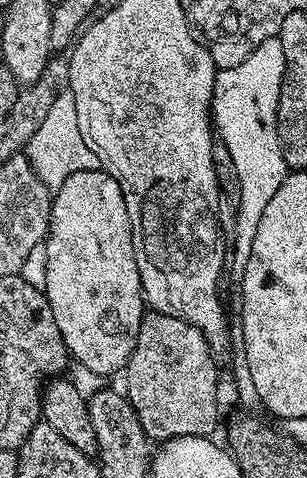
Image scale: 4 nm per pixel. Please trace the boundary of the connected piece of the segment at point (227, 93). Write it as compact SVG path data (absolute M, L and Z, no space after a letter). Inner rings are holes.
M275 36L259 43L255 51L239 67L227 67L217 70L215 87L213 88L213 108L211 120L215 126L216 136L225 144L225 153L233 164L233 173L237 176L237 209L245 213L253 209L253 213L260 215L267 208L267 203L279 191L279 183L283 183L285 176L291 172L283 159L283 147L277 130L277 108L279 107L279 91L283 83L283 43Z

